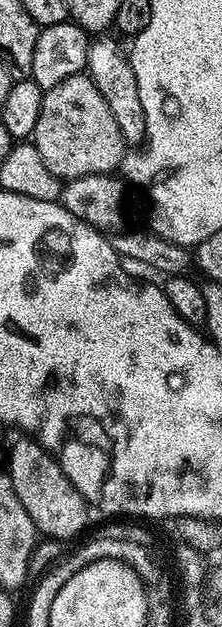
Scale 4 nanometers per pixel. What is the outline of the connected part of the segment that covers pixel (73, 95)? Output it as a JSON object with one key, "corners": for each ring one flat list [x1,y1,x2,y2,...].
{"corners":[[88,74,66,78,59,86,45,89,43,110,39,110,39,122,35,122,35,130,31,142,43,154,43,162,47,162,47,170,61,177,62,181,79,178,81,175,116,173,121,160,127,151,127,141,119,130,119,122,115,122,115,114,111,114,111,106,103,102,103,94,95,86]]}

